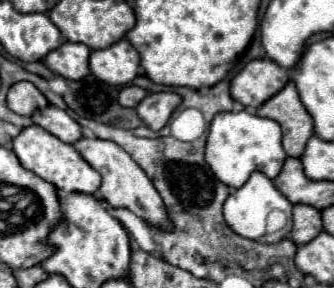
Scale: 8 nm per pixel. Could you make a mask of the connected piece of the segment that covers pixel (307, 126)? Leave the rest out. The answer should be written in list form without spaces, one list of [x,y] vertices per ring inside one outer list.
[[[294,80],[258,108],[258,116],[272,118],[282,126],[284,150],[288,156],[302,156],[308,138],[314,134],[312,116],[300,102]]]

